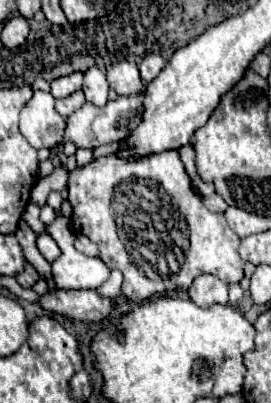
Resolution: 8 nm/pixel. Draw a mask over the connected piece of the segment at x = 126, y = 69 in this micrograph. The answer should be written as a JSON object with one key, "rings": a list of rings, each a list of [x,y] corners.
{"rings":[[[122,60],[116,66],[112,66],[106,76],[108,76],[110,88],[114,88],[120,96],[128,96],[128,94],[140,92],[144,88],[136,64],[128,62],[128,60]]]}

